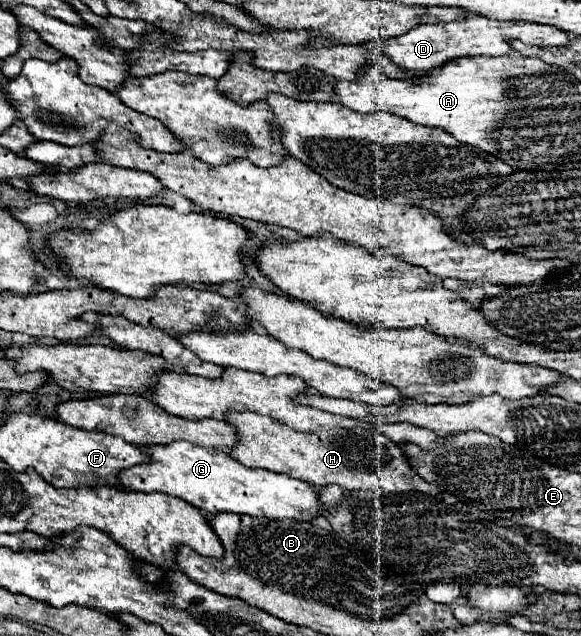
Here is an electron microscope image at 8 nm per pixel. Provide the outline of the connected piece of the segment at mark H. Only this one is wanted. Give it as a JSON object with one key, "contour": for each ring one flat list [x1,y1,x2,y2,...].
{"contour":[[233,412,227,414,225,420,241,434,229,454,249,468,287,474,317,488,337,484,347,490,383,490,391,494,425,492,437,496,437,486,425,482,413,466,409,466,403,450,375,430,333,428,325,432,297,432,275,418,255,412]]}

